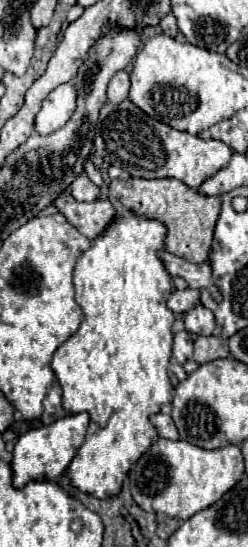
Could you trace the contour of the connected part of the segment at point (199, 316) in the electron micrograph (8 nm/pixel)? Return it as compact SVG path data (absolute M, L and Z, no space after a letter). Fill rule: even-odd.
M202 304L194 306L192 310L188 310L184 314L184 324L186 324L186 330L192 332L192 334L202 334L202 336L210 336L216 328L216 320L214 320L214 314L204 308Z

